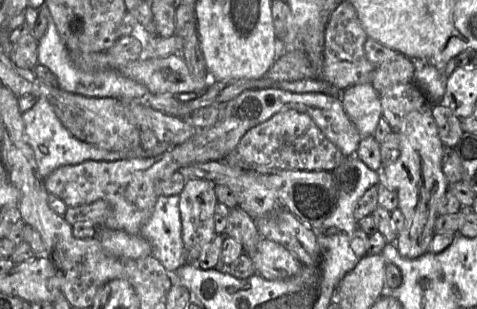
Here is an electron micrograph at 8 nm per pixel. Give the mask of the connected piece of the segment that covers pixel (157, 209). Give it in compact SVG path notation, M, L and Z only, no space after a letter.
M179 195L158 196L150 218L140 231L143 238L151 244L151 256L159 260L170 273L175 272L178 268L188 263L182 240L179 200Z

